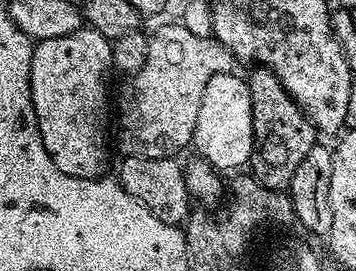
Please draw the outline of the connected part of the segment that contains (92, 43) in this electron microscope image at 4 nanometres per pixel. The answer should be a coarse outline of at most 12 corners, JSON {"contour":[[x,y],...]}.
{"contour":[[33,46],[31,103],[63,175],[106,172],[113,46]]}

